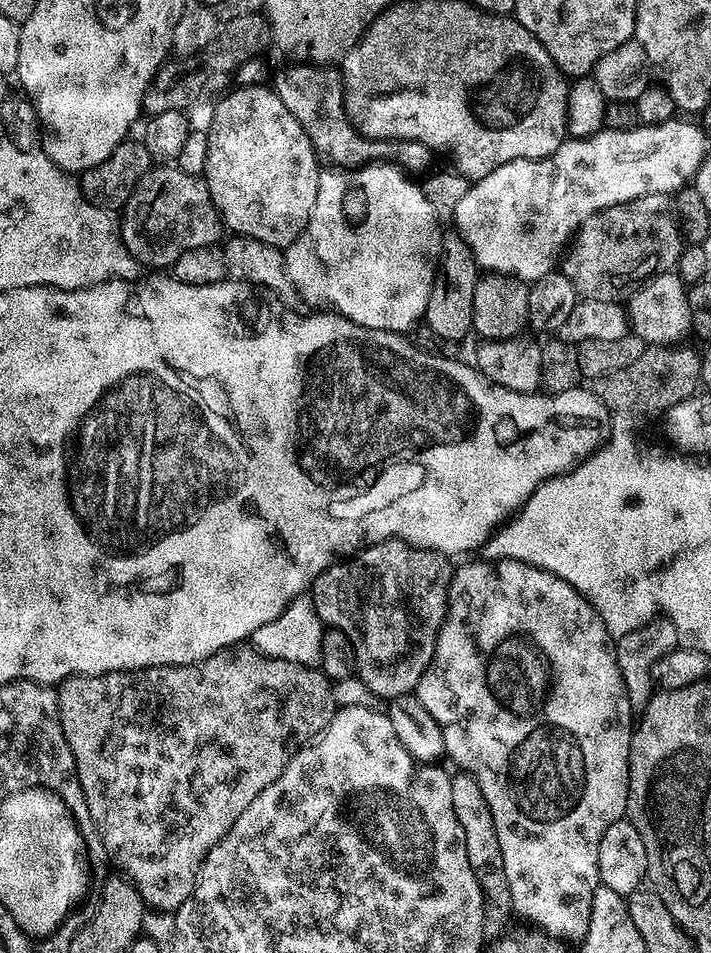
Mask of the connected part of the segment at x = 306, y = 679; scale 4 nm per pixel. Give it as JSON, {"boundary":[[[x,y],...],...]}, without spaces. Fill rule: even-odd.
{"boundary":[[[251,646],[223,648],[210,654],[210,658],[202,662],[182,666],[139,668],[136,673],[107,672],[101,676],[71,676],[59,685],[56,701],[66,742],[74,754],[78,782],[82,786],[86,806],[90,806],[88,816],[94,818],[94,826],[98,826],[98,834],[106,846],[109,861],[115,867],[117,864],[121,868],[117,869],[132,881],[149,909],[171,913],[175,913],[177,908],[181,908],[191,898],[208,851],[230,831],[234,822],[238,822],[242,810],[246,810],[246,806],[250,806],[250,802],[254,802],[254,798],[258,798],[258,794],[262,794],[266,786],[280,777],[296,750],[314,734],[318,734],[318,730],[322,730],[326,722],[330,722],[334,711],[332,684],[323,672],[307,664],[263,656]]]}

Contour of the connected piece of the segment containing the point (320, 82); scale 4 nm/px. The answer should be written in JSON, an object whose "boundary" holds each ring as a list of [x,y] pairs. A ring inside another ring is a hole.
{"boundary":[[[292,62],[289,65],[289,68],[282,69],[277,76],[275,73],[274,82],[276,78],[276,84],[274,83],[274,90],[278,94],[278,98],[282,98],[286,110],[290,110],[290,114],[294,114],[294,118],[298,118],[302,130],[306,130],[306,134],[316,151],[316,159],[320,161],[321,165],[341,170],[351,170],[360,168],[364,164],[383,162],[396,164],[409,174],[417,174],[416,172],[424,174],[432,168],[430,166],[432,156],[434,157],[433,149],[427,148],[422,142],[414,142],[413,140],[371,140],[361,134],[357,128],[352,127],[347,114],[344,112],[344,87],[340,79],[340,73],[335,67],[317,66],[303,62]]]}

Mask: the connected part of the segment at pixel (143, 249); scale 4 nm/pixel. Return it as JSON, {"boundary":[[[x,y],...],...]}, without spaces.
{"boundary":[[[153,166],[148,173],[141,178],[136,188],[128,195],[128,201],[122,206],[124,221],[118,224],[120,241],[126,246],[128,253],[135,258],[137,265],[144,264],[148,270],[168,270],[173,264],[186,254],[186,250],[198,250],[199,248],[211,248],[219,245],[222,240],[222,221],[216,213],[214,202],[210,198],[208,185],[199,176],[186,174],[175,166]]]}

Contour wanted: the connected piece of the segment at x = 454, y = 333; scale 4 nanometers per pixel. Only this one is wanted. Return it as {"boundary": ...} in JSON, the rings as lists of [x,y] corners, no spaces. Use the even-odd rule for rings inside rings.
{"boundary":[[[459,234],[445,235],[436,265],[436,277],[432,282],[430,296],[426,302],[423,323],[436,336],[444,340],[460,340],[472,332],[472,311],[474,310],[474,290],[478,279],[478,269],[472,259],[472,252]]]}

